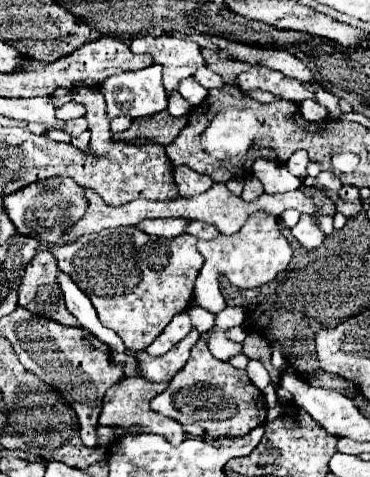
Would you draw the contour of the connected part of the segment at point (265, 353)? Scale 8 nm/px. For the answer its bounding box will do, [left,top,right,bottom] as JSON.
[243,331,281,387]

